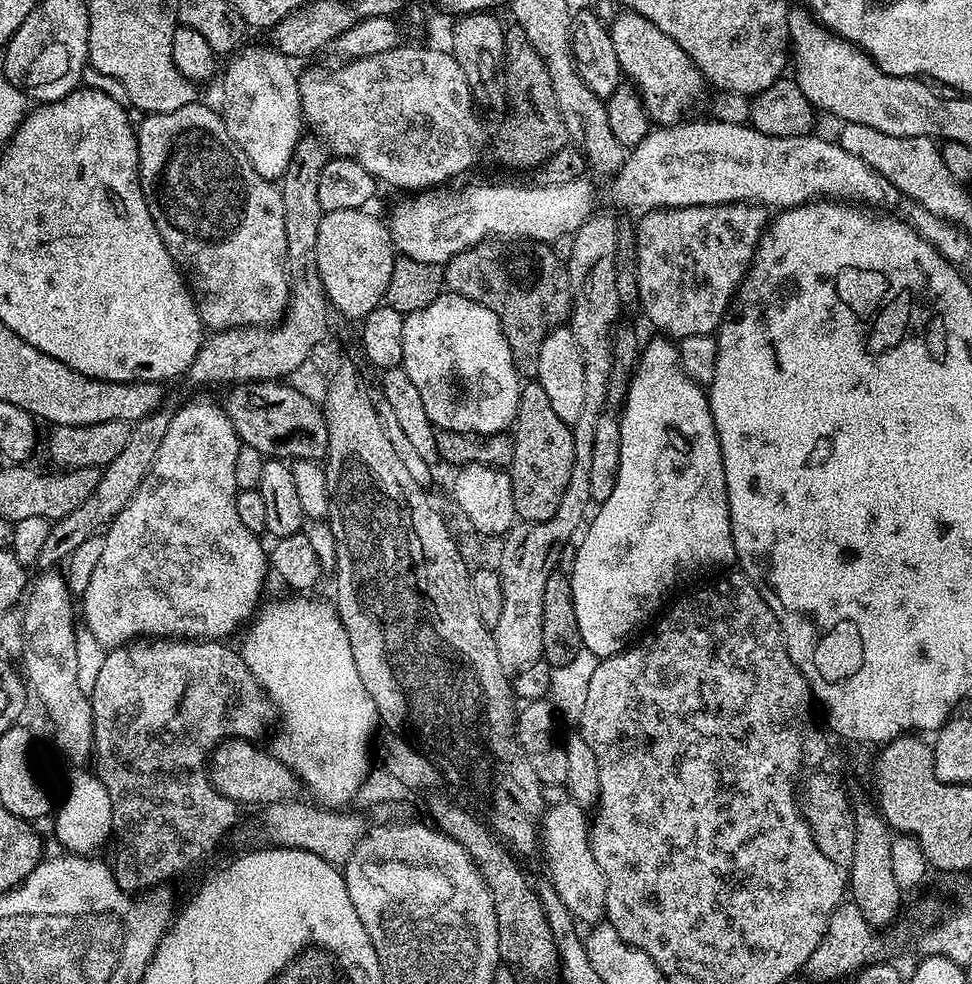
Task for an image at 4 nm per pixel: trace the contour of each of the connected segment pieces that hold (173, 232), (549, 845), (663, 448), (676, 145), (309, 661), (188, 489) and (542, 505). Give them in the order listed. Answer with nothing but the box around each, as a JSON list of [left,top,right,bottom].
[[136,102,288,330],[538,802,608,926],[570,339,737,658],[611,118,902,214],[242,598,378,806],[82,400,270,650],[510,382,574,524]]

